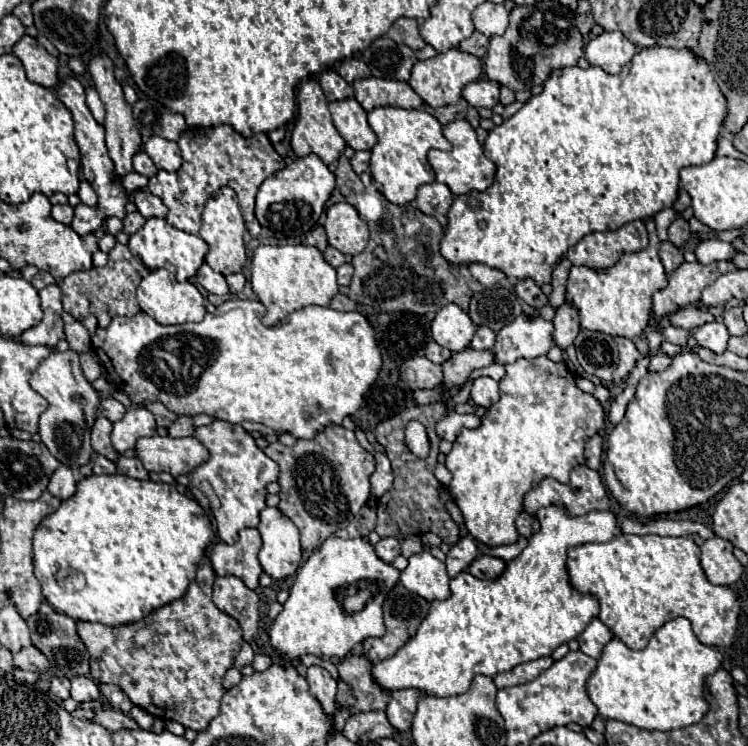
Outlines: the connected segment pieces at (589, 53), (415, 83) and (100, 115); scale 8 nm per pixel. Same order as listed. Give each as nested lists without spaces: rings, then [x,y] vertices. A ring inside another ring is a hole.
[[[602,32],[600,36],[590,38],[584,48],[584,58],[608,74],[618,74],[634,54],[636,46],[630,44],[622,32]]]
[[[450,48],[448,52],[436,54],[434,58],[420,60],[412,68],[412,76],[408,84],[414,88],[414,92],[432,108],[446,106],[446,104],[456,104],[462,98],[462,88],[474,80],[478,80],[482,74],[482,62],[458,48]]]
[[[94,87],[86,89],[86,104],[92,112],[95,120],[98,123],[103,124],[105,119],[105,108]]]

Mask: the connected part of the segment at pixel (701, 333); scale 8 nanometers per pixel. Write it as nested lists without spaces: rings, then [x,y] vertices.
[[[722,320],[706,322],[706,324],[698,326],[692,334],[696,336],[700,346],[710,348],[716,354],[722,354],[726,350],[726,344],[728,344],[728,338],[730,338],[728,328],[726,328],[726,324]]]

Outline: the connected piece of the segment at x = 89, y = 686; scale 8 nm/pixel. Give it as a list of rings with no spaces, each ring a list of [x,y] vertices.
[[[76,676],[76,678],[72,678],[70,696],[76,702],[88,702],[88,700],[96,700],[100,696],[100,690],[98,690],[98,684],[92,678]]]

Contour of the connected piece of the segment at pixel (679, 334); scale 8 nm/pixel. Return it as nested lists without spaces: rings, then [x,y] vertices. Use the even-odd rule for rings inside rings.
[[[666,326],[666,328],[662,330],[662,336],[664,336],[664,340],[668,340],[668,342],[672,342],[672,344],[678,344],[678,346],[686,348],[686,342],[688,342],[690,332],[688,332],[688,330],[684,330],[684,328]]]

